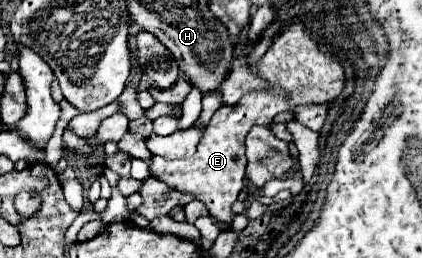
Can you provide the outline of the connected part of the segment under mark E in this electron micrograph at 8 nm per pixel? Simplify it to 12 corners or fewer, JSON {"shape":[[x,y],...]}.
{"shape":[[302,25],[258,65],[274,91],[212,115],[188,159],[148,159],[150,175],[232,219],[244,137],[292,105],[328,103],[344,69]]}

